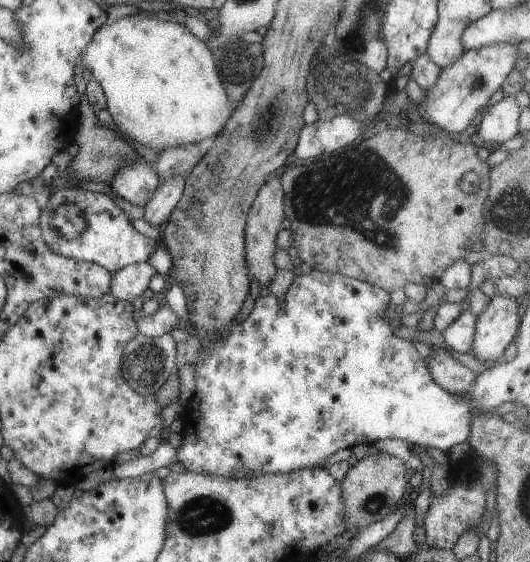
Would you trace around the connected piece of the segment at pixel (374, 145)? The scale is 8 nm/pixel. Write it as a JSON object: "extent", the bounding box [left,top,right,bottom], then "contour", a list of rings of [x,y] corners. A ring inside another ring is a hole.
{"extent":[279,126,491,293],"contour":[[[388,126],[386,130],[376,132],[368,140],[362,140],[358,146],[348,148],[342,154],[325,156],[322,160],[315,158],[314,162],[310,162],[310,164],[288,168],[279,181],[283,190],[283,216],[290,220],[288,230],[293,236],[292,246],[296,248],[297,256],[302,262],[309,264],[312,269],[352,277],[381,288],[387,293],[402,289],[404,284],[410,284],[410,282],[426,286],[438,281],[449,264],[452,264],[455,260],[464,259],[466,253],[470,251],[470,246],[481,240],[481,232],[483,231],[482,209],[489,187],[489,169],[491,165],[478,159],[476,155],[477,143],[474,140],[464,140],[464,142],[460,142],[460,140],[462,139],[454,142],[454,140],[435,138],[434,136],[422,138],[422,136],[413,134],[405,127]],[[465,172],[475,172],[479,176],[479,190],[476,193],[465,194],[458,188],[460,176]]]}

